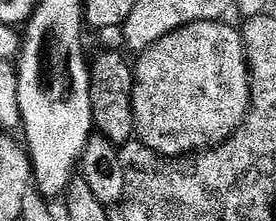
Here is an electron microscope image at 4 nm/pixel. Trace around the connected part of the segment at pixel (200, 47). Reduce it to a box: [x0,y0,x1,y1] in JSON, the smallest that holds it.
[133,20,252,155]

